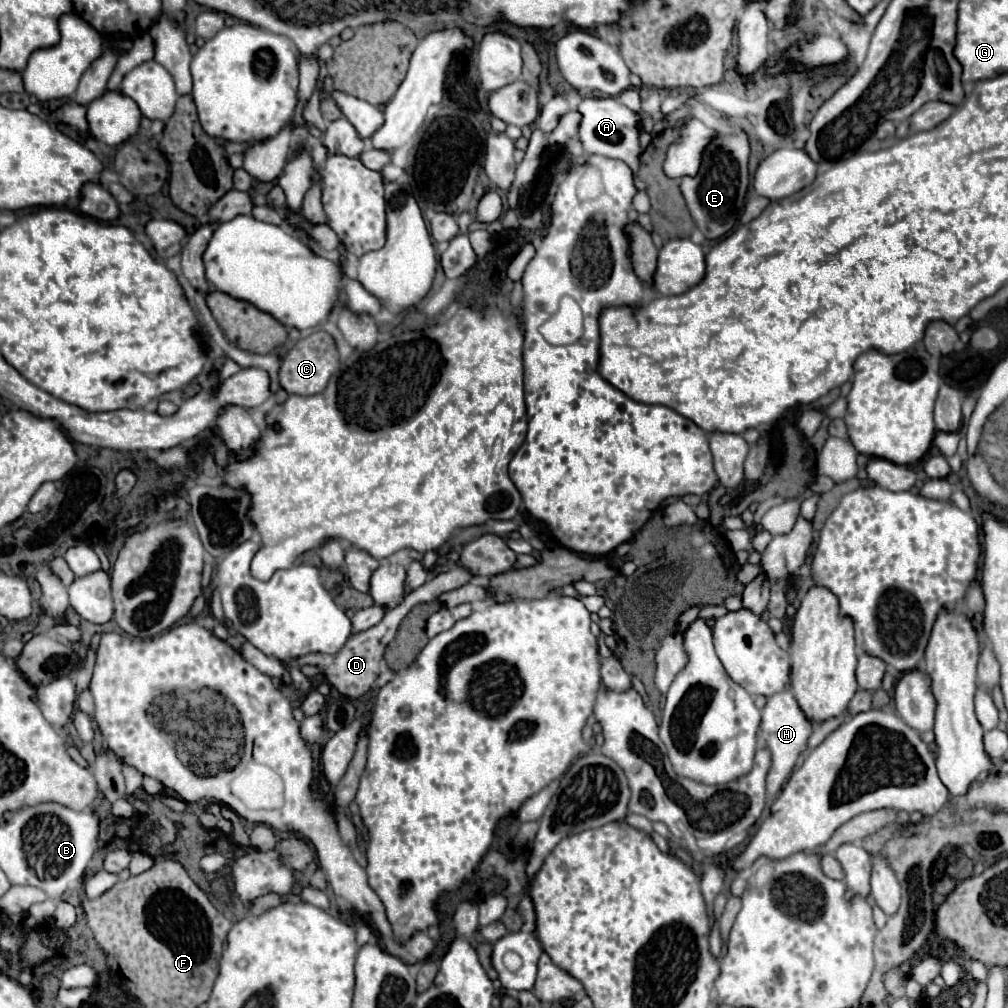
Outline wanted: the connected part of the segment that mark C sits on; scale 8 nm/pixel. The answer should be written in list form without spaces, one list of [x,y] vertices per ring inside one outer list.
[[[315,331],[303,339],[299,339],[293,349],[285,355],[285,359],[281,361],[281,369],[279,369],[279,385],[287,391],[287,393],[295,393],[295,395],[317,395],[325,389],[329,377],[339,369],[339,353],[335,347],[335,341],[329,333],[323,331]]]

